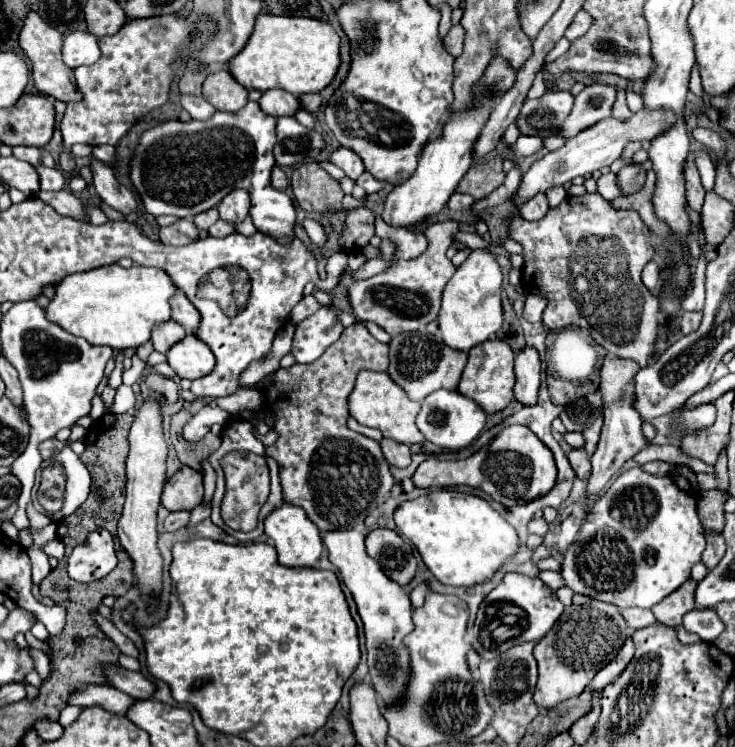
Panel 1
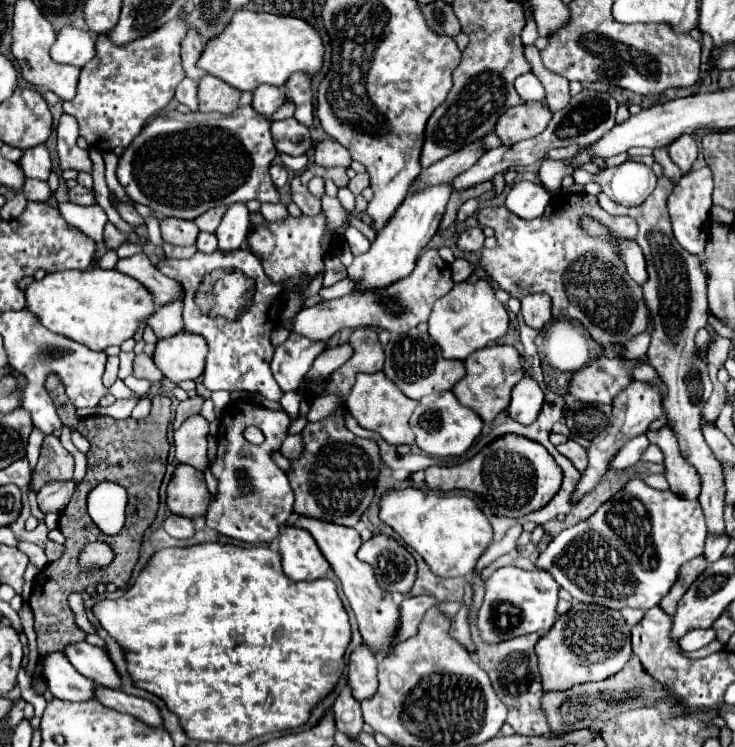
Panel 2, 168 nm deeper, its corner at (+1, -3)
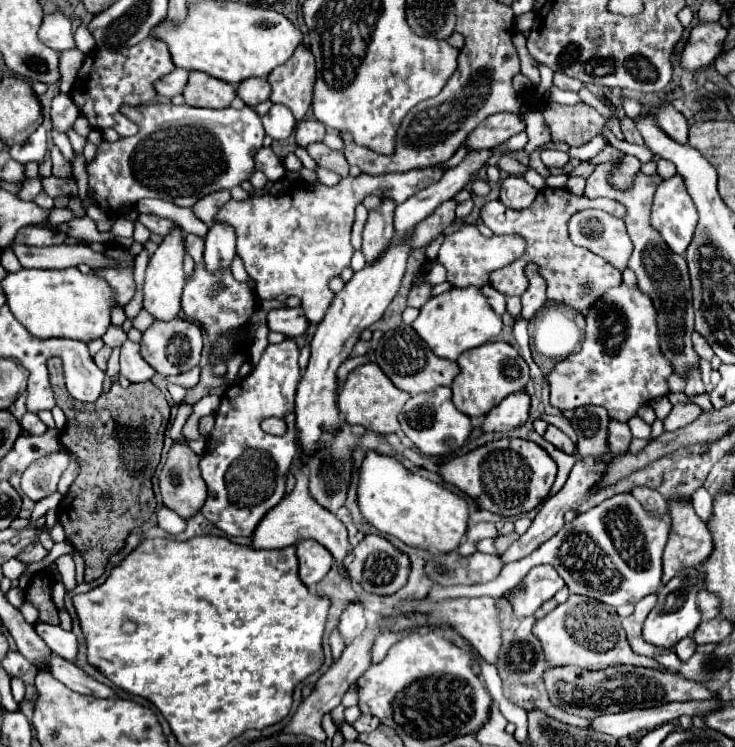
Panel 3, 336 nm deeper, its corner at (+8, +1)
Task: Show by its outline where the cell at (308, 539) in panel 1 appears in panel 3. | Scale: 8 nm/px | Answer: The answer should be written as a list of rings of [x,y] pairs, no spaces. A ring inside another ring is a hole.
[[[299,540],[295,544],[297,560],[299,560],[299,578],[305,586],[317,584],[331,568],[333,556],[315,540]]]

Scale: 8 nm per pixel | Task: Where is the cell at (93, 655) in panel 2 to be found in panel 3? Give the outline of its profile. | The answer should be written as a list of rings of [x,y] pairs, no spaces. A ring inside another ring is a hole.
[[[37,622],[35,632],[47,642],[47,646],[53,650],[53,654],[75,662],[77,652],[79,652],[79,640],[73,632],[65,632],[61,626],[51,626]]]

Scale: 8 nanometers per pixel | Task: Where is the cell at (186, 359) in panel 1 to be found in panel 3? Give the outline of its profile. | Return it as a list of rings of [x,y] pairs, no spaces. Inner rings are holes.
[[[175,318],[169,322],[155,320],[141,338],[141,356],[145,358],[147,364],[151,364],[161,376],[173,376],[187,372],[199,364],[201,358],[201,348],[203,348],[203,336],[201,330],[195,322]]]

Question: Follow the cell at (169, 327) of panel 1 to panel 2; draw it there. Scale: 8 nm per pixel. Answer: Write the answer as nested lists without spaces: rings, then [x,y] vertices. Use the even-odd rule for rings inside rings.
[[[176,298],[174,302],[168,302],[150,314],[146,320],[148,326],[156,332],[158,338],[168,338],[170,334],[178,334],[184,330],[182,326],[182,298]]]

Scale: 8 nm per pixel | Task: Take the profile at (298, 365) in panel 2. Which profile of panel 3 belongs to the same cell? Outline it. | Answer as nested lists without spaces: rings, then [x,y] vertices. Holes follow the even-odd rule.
[[[287,338],[281,344],[269,344],[265,348],[261,360],[257,362],[255,370],[249,376],[245,376],[243,380],[239,380],[235,386],[225,390],[225,394],[221,396],[221,406],[215,416],[215,428],[209,436],[209,448],[201,456],[199,468],[201,468],[203,480],[209,488],[209,494],[201,508],[201,514],[211,524],[215,524],[219,530],[223,530],[227,536],[253,536],[255,528],[259,526],[259,522],[263,520],[267,510],[275,508],[285,496],[285,480],[287,480],[287,472],[291,468],[291,460],[295,458],[295,448],[297,448],[295,446],[295,438],[297,438],[295,390],[297,390],[297,382],[301,378],[297,358],[299,358],[299,346],[293,340]],[[269,416],[281,418],[281,420],[285,420],[285,424],[289,424],[289,428],[283,436],[271,436],[261,430],[261,426],[259,426],[261,420],[265,420]]]

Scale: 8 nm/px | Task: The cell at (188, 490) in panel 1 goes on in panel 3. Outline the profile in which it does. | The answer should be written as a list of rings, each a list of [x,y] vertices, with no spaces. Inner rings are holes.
[[[173,444],[159,474],[163,504],[181,518],[195,516],[207,496],[207,486],[199,472],[199,456],[189,446]]]

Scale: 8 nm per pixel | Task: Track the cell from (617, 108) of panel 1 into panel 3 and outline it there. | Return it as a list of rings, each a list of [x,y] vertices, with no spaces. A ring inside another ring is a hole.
[[[623,116],[619,118],[619,124],[621,124],[621,132],[625,140],[632,144],[643,144],[643,138],[635,126],[635,122],[629,118],[629,116]]]

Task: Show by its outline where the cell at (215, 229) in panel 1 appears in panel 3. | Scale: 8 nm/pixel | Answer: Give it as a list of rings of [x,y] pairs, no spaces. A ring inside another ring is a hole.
[[[187,234],[185,236],[185,246],[187,246],[187,252],[191,254],[191,258],[199,264],[203,262],[203,248],[205,248],[205,240],[201,236],[195,236],[195,234]]]

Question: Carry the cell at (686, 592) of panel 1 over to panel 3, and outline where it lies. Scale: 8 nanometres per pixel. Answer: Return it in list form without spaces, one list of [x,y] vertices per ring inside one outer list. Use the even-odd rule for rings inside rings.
[[[671,502],[671,536],[663,552],[663,584],[681,574],[683,568],[699,568],[713,550],[709,528],[697,518],[693,506]]]

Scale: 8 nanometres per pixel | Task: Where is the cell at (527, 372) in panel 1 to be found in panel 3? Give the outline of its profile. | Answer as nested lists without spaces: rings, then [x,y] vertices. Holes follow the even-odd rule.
[[[521,390],[519,394],[509,394],[483,418],[483,432],[507,432],[523,426],[529,418],[529,404],[531,398],[525,390]]]

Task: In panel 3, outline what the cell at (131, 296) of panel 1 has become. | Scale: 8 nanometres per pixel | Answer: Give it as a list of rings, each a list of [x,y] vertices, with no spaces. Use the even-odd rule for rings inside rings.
[[[77,268],[65,270],[19,270],[9,274],[3,282],[7,306],[13,316],[37,338],[71,338],[91,342],[101,338],[111,326],[111,310],[115,304],[115,290],[103,284],[99,274],[83,274]]]

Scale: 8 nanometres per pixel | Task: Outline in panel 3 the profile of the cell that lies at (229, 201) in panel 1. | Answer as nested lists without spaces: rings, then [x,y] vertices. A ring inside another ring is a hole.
[[[215,222],[205,236],[205,268],[217,270],[233,262],[235,256],[235,230],[227,222]]]

